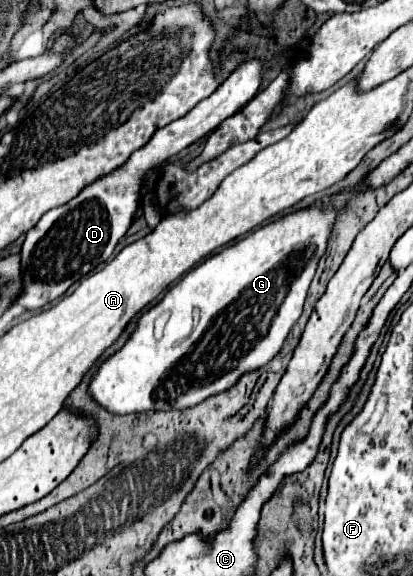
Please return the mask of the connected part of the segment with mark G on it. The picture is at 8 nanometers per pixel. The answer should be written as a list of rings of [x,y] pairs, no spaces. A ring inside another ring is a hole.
[[[344,193],[324,199],[322,205],[302,209],[270,223],[194,267],[164,295],[160,303],[140,317],[138,327],[126,345],[102,363],[98,373],[92,377],[90,395],[104,409],[118,415],[150,409],[184,409],[230,389],[240,375],[266,365],[280,351],[288,331],[302,313],[316,265],[328,245],[330,227],[344,203]],[[186,319],[192,323],[190,329],[186,329]]]

